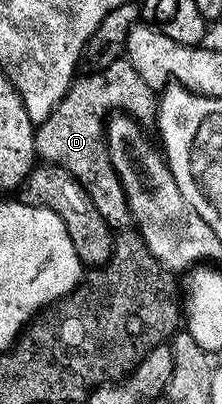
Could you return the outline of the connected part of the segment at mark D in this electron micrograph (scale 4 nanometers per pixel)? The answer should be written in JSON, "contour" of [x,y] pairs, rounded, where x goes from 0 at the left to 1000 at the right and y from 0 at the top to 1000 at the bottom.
{"contour":[[[545,144],[527,153],[491,153],[491,163],[396,176],[387,183],[396,188],[360,186],[324,198],[320,218],[284,238],[284,250],[216,282],[203,302],[167,309],[158,384],[180,399],[252,406],[311,421],[311,431],[329,431],[329,441],[347,441],[360,460],[392,473],[401,490],[419,490],[419,510],[437,510],[437,520],[455,520],[455,540],[473,540],[482,557],[505,569],[550,569],[595,552],[590,522],[572,507],[536,436],[509,421],[500,394],[482,379],[473,290],[532,272],[541,280],[604,287],[631,302],[694,300],[707,287],[707,228],[703,220],[662,210],[653,193],[635,193],[635,183],[617,183],[617,173],[599,173],[599,163],[568,144]]]}

